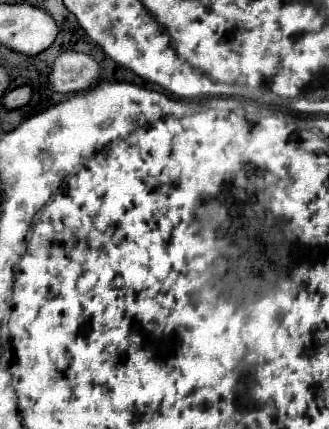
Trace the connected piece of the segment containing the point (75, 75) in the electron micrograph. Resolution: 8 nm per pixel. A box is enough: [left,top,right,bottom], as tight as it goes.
[50,52,100,92]

